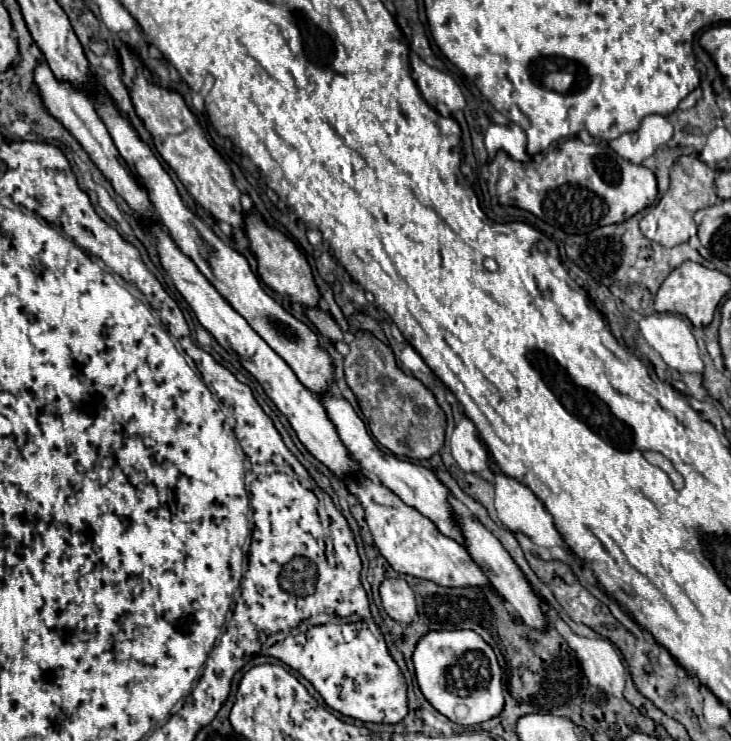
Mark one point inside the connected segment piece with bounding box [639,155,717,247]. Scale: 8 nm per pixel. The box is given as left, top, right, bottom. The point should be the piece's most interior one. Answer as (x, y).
(670, 222)

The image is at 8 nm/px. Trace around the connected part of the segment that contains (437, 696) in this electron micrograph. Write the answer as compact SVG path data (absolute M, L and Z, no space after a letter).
M429 631L415 645L413 665L425 699L453 723L475 725L503 711L503 671L493 649L475 631Z

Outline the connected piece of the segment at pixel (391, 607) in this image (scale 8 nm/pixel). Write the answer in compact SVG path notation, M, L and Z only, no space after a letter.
M385 579L379 587L381 603L385 613L399 623L411 623L417 615L417 603L415 593L407 585L405 579Z

